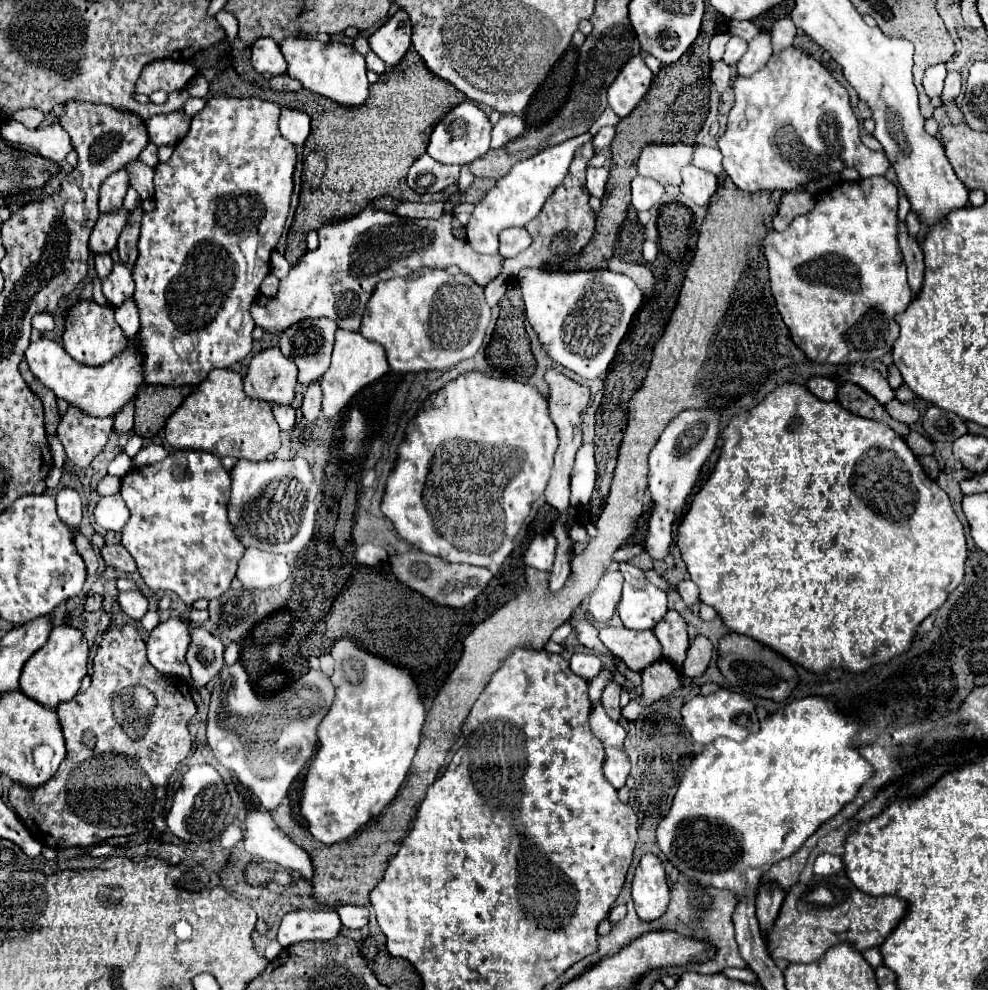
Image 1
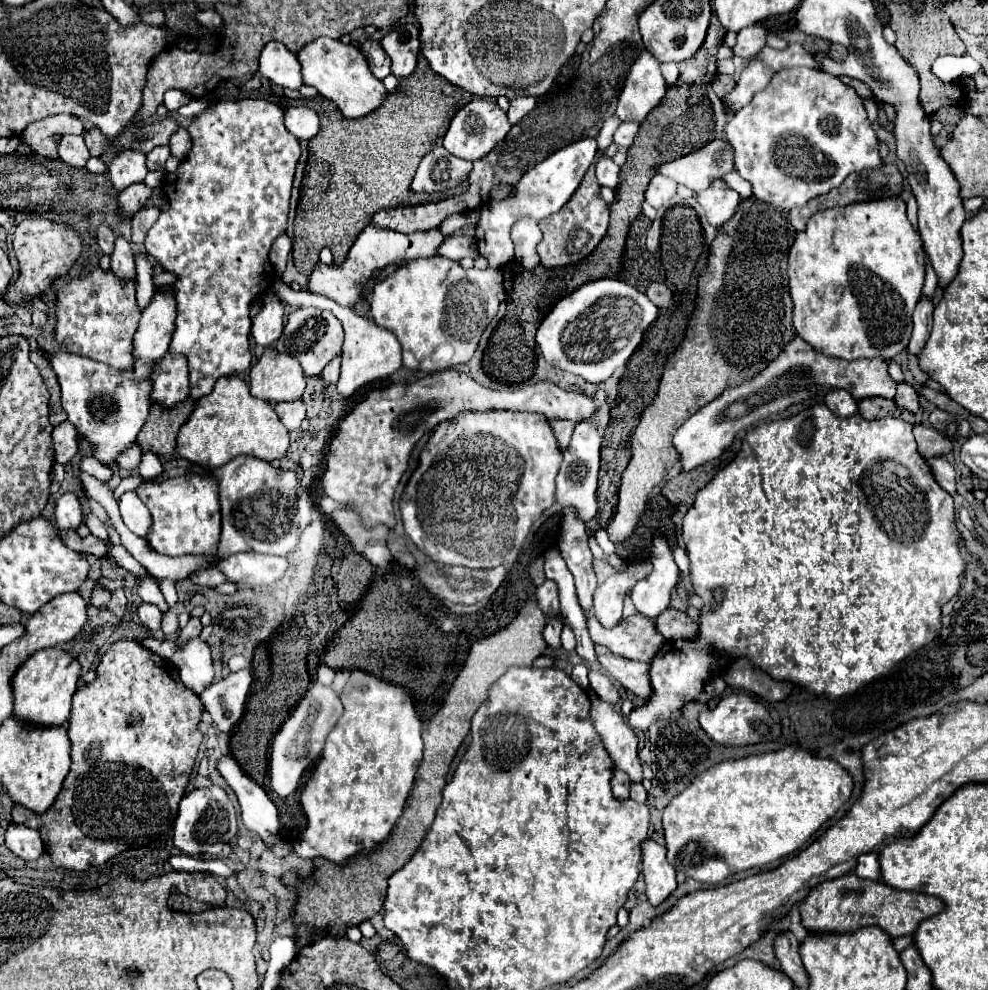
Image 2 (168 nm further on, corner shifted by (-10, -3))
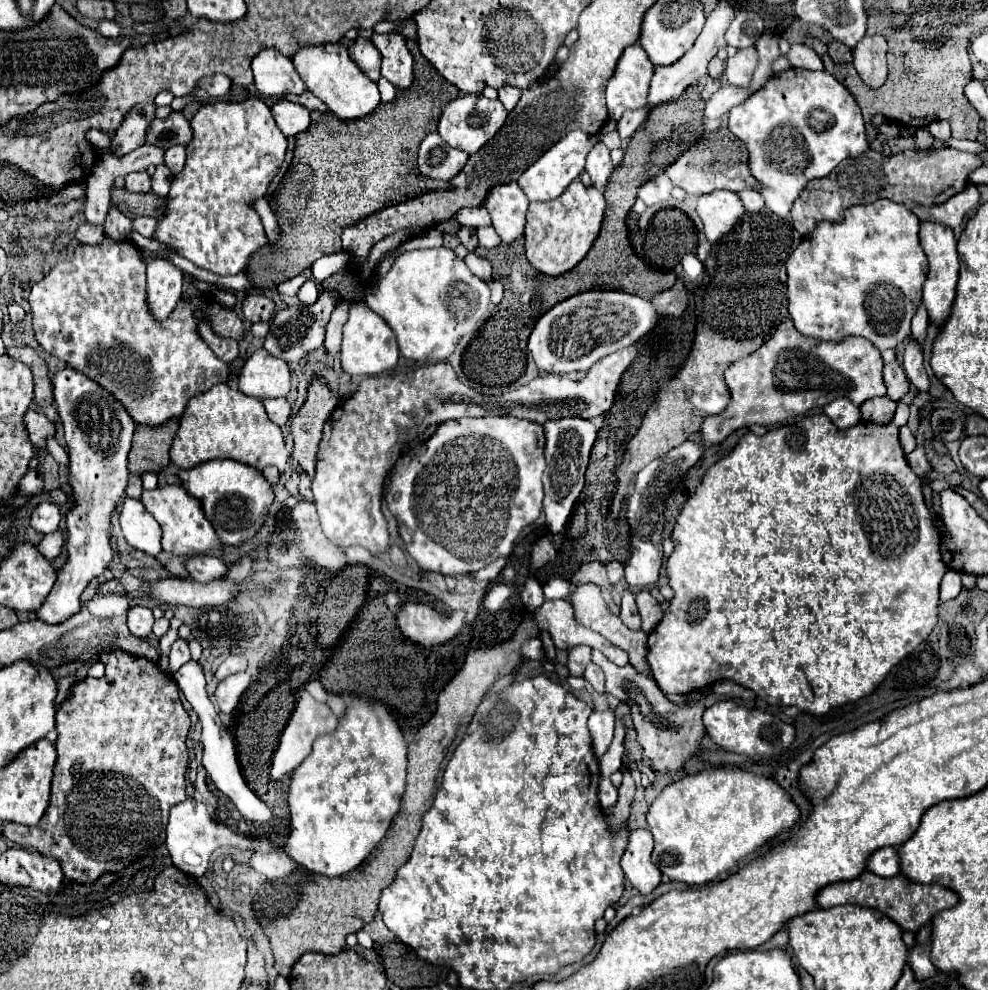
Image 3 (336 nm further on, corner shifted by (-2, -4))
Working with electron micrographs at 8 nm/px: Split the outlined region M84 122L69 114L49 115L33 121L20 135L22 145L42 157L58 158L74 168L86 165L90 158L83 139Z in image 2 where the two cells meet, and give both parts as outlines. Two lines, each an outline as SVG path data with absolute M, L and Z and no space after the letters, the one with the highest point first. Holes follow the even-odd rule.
M69 114L49 115L44 119L33 121L20 135L22 145L29 151L38 153L42 157L56 158L56 146L62 135L81 135L84 122L77 116Z
M75 134L62 135L56 146L56 156L58 161L74 168L83 167L90 158L83 136Z

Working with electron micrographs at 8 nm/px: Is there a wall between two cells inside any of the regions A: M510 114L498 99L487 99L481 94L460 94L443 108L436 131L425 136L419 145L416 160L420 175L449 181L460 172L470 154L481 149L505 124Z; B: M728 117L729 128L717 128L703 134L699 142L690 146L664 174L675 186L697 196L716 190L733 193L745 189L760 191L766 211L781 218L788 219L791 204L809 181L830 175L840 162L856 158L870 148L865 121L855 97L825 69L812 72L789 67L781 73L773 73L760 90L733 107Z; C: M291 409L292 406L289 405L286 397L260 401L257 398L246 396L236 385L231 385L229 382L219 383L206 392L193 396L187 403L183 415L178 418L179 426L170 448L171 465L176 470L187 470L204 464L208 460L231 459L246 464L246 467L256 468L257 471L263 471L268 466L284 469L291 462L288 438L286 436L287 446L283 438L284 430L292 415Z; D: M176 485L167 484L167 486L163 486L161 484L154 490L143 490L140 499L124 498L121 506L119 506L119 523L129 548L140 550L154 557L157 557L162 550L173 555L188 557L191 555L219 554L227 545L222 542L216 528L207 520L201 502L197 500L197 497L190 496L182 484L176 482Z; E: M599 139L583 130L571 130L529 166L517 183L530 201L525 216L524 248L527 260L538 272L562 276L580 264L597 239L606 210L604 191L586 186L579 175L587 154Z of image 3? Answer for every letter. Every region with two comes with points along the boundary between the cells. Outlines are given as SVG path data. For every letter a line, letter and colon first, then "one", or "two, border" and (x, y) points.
A: two, border (437, 130), (439, 135), (452, 147), (462, 149), (469, 154)
B: two, border (728, 129), (745, 145), (748, 152), (749, 170), (760, 183), (760, 190)
C: two, border (263, 401), (263, 407), (268, 417), (283, 430)
D: two, border (140, 499), (142, 505), (152, 515), (161, 529), (161, 546), (163, 549)
E: two, border (578, 177), (559, 197), (544, 201), (530, 201)

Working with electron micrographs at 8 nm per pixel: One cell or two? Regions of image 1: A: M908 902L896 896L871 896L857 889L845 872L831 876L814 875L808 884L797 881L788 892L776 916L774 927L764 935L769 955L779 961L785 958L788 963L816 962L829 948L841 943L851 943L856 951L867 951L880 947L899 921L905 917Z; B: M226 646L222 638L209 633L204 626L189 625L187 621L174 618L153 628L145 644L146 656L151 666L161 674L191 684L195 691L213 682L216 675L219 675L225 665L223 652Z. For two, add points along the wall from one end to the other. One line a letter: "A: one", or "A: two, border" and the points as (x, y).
A: one
B: two, border (190, 625), (190, 643), (187, 646), (185, 658), (191, 683)

